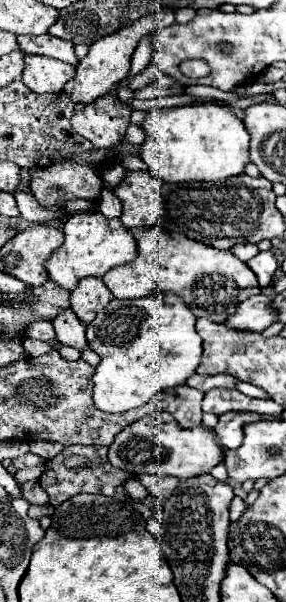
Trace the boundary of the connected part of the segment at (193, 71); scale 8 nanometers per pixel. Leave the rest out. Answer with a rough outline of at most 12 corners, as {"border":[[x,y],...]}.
{"border":[[185,60],[181,72],[191,78],[207,76],[205,60]]}

